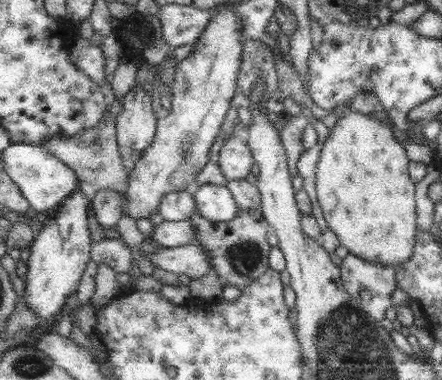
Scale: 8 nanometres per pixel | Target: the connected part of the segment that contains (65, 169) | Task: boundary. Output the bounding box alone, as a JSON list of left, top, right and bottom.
[2,143,84,213]

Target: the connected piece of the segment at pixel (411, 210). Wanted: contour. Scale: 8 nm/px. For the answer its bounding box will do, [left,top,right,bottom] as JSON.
[315,110,416,267]

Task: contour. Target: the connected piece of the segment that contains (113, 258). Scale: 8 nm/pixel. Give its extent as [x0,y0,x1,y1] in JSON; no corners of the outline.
[92,239,136,274]

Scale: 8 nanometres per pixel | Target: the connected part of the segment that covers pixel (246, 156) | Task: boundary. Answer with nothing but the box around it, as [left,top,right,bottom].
[214,135,254,181]

